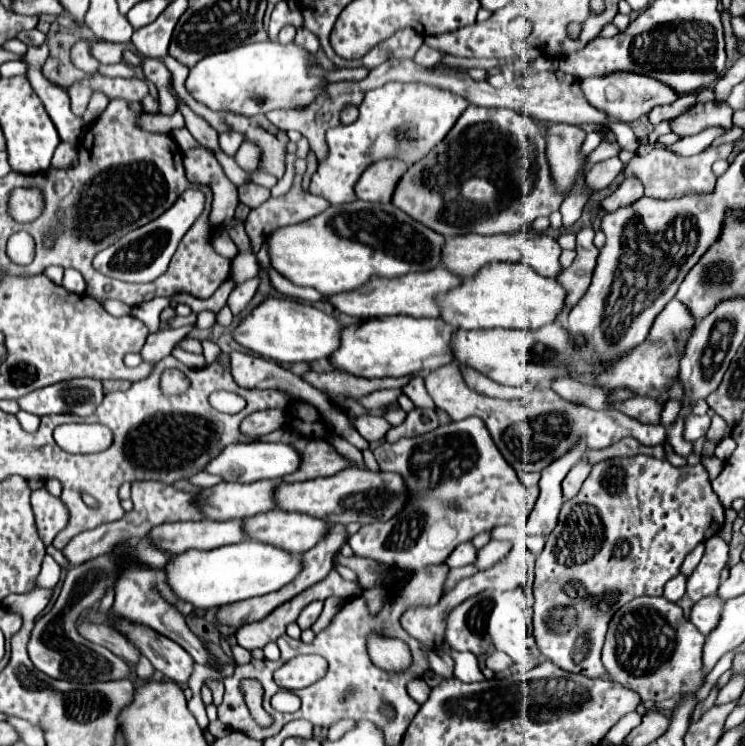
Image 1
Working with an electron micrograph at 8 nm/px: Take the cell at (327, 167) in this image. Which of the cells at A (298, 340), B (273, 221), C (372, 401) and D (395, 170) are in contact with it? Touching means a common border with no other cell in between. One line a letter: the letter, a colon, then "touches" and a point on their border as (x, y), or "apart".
A: apart
B: touches (319, 196)
C: apart
D: touches (371, 164)

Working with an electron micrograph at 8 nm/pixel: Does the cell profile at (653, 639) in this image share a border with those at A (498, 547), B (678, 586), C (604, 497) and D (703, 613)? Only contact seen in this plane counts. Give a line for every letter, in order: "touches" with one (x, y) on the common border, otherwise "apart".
A: apart
B: touches (668, 599)
C: touches (610, 621)
D: touches (696, 627)

